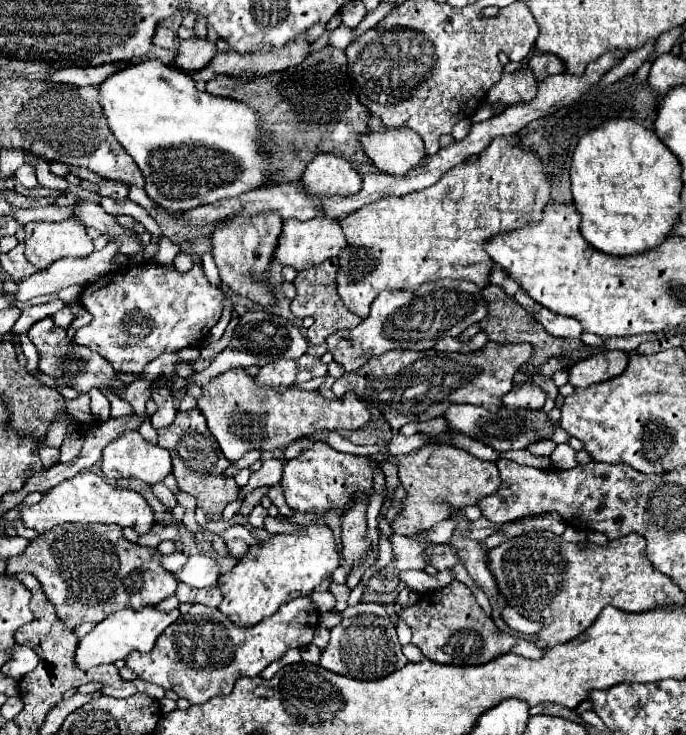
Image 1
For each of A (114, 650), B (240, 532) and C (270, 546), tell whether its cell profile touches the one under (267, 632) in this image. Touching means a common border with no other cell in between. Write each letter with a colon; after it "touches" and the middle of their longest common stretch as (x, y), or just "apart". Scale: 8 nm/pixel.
A: touches (154, 643)
B: apart
C: touches (263, 618)

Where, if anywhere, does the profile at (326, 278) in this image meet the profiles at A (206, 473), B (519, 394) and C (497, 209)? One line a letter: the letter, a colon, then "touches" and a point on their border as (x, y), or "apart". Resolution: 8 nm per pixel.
A: apart
B: apart
C: touches (340, 295)

